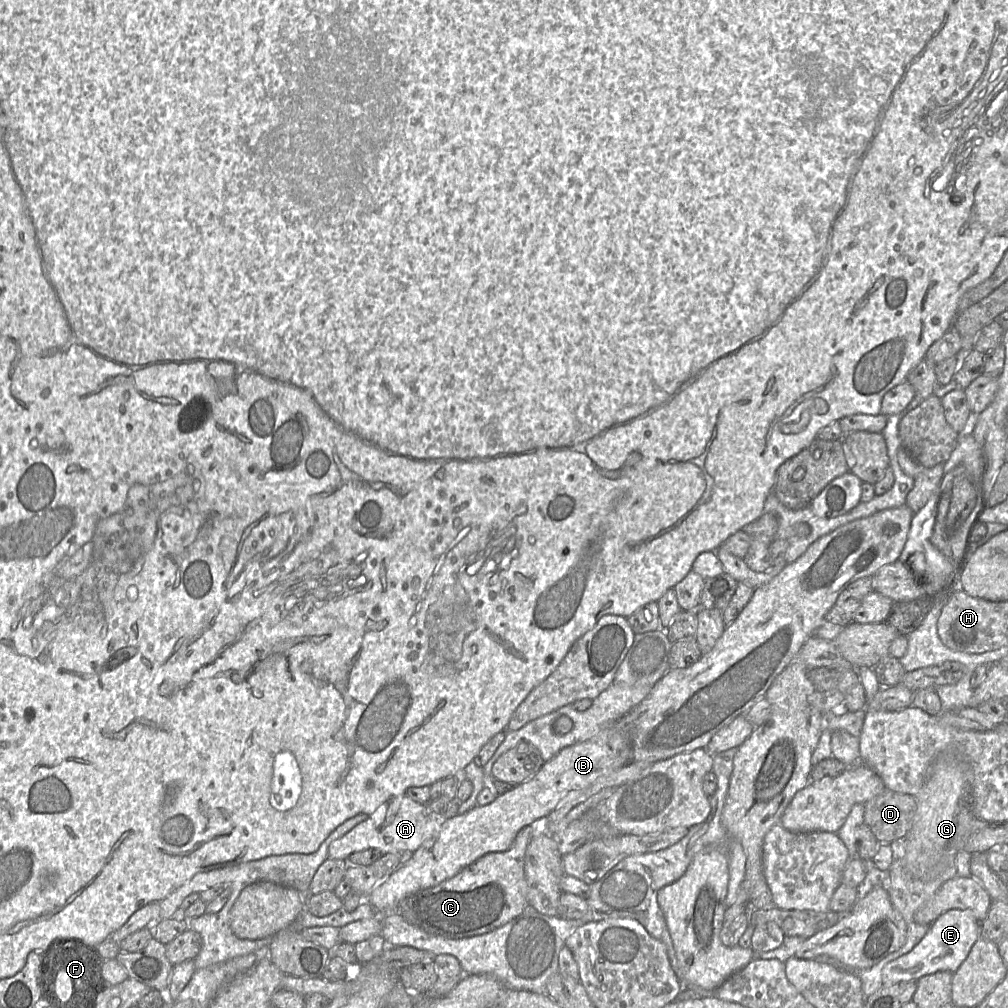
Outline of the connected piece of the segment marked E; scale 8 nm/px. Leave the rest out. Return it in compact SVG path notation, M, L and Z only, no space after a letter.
M949 910L931 925L922 940L907 954L888 962L882 969L883 986L917 981L939 971L954 973L967 958L972 946L982 936L981 923L968 911Z

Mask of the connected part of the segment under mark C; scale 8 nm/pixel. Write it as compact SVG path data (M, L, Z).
M531 826L522 828L507 851L480 857L455 876L404 898L393 912L430 935L449 939L478 936L505 925L529 906L524 857L533 836Z

